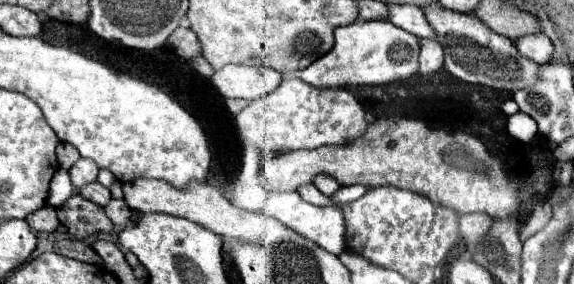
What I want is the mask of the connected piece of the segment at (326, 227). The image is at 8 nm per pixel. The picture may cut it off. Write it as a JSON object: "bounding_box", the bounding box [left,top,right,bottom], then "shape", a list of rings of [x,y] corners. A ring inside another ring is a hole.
{"bounding_box":[232,188,346,254],"shape":[[[262,188],[258,190],[242,190],[242,196],[232,194],[232,202],[236,206],[242,206],[246,210],[252,212],[264,212],[274,216],[276,220],[280,220],[284,226],[296,230],[298,234],[302,234],[304,238],[316,242],[318,246],[322,246],[324,250],[328,250],[330,254],[340,254],[344,250],[344,232],[346,232],[346,224],[344,224],[344,216],[342,212],[338,212],[338,208],[320,208],[320,206],[312,206],[306,200],[300,198],[298,192],[266,192]]]}

